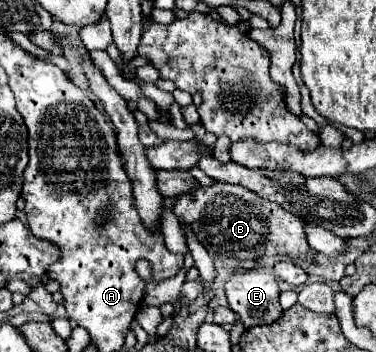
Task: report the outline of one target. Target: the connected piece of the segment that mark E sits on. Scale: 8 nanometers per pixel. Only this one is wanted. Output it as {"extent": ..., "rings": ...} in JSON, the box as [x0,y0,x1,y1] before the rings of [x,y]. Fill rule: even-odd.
{"extent":[225,269,281,329],"rings":[[[253,269],[233,273],[225,281],[225,295],[229,307],[239,315],[241,323],[251,329],[255,325],[269,325],[281,317],[277,279],[267,269]]]}

